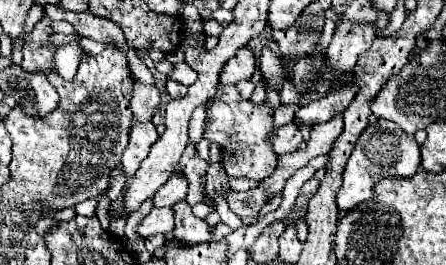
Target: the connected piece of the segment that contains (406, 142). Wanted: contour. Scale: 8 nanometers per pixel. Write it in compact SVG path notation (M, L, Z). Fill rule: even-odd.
M379 119L377 125L367 125L367 129L361 133L359 141L355 143L355 149L347 161L347 167L343 171L343 185L337 193L337 205L341 211L349 211L355 205L359 205L365 199L371 199L373 185L385 177L411 177L417 173L421 163L419 143L413 135L407 135L397 123Z

